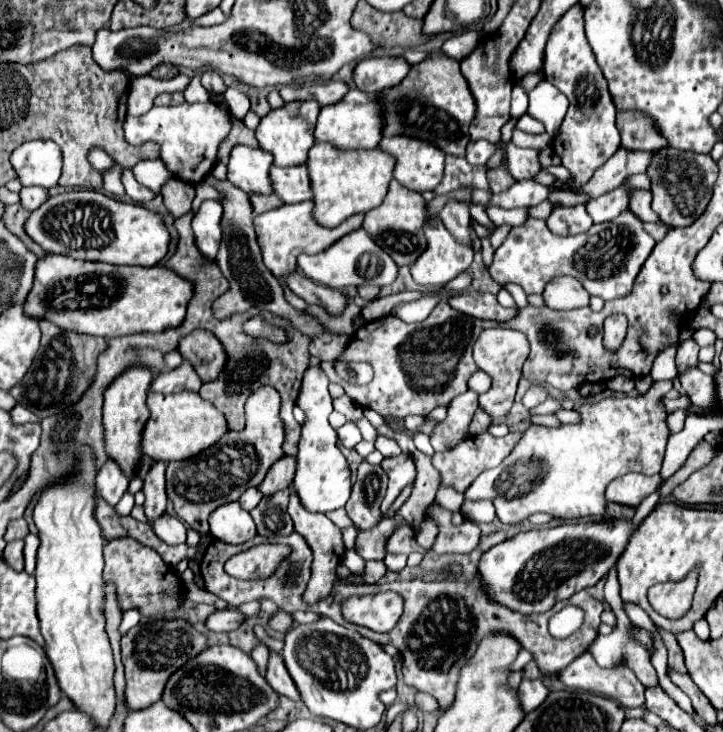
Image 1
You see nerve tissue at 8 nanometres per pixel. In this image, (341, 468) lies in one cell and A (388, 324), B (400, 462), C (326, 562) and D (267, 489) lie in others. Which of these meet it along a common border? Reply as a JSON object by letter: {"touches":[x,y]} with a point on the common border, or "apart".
{"A":{"touches":[323,372]},"B":"apart","C":{"touches":[303,504]},"D":{"touches":[295,469]}}

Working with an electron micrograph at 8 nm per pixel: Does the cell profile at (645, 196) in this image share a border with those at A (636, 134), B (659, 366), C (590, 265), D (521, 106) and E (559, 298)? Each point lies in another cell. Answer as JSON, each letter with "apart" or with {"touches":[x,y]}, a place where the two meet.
{"A":"apart","B":"apart","C":{"touches":[637,215]},"D":"apart","E":"apart"}

